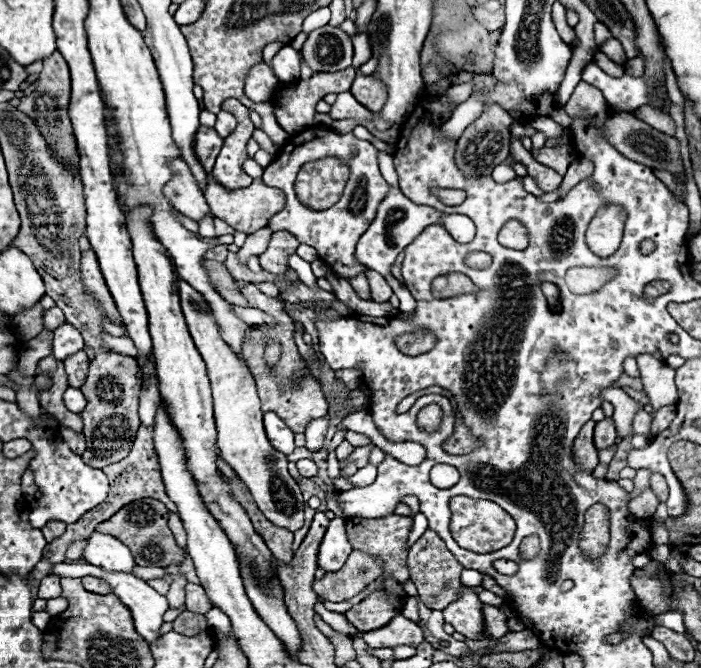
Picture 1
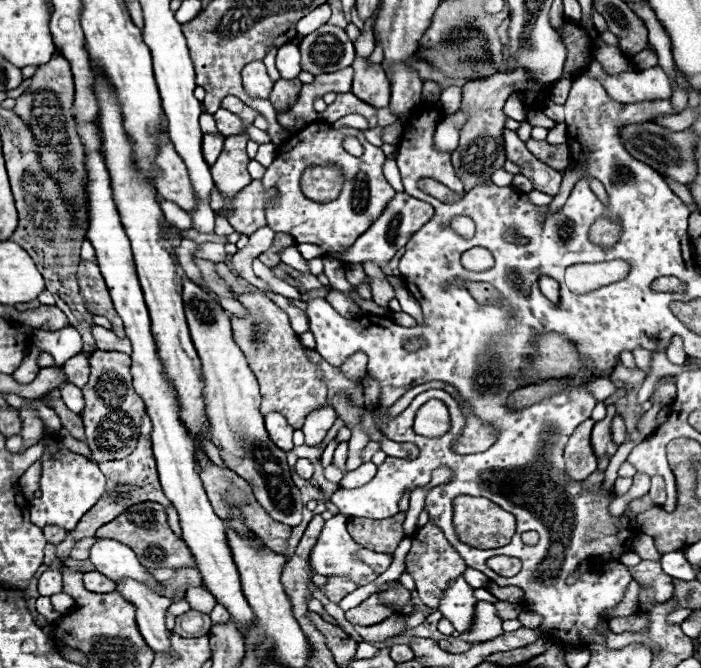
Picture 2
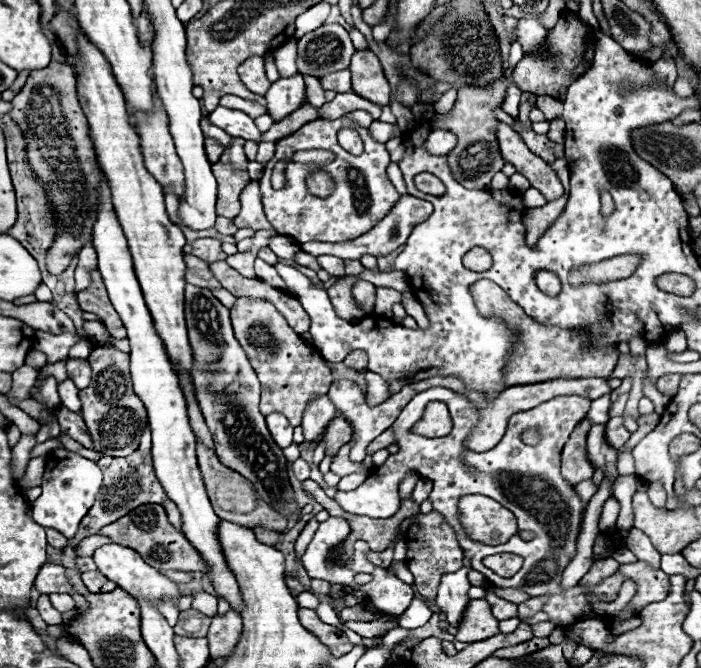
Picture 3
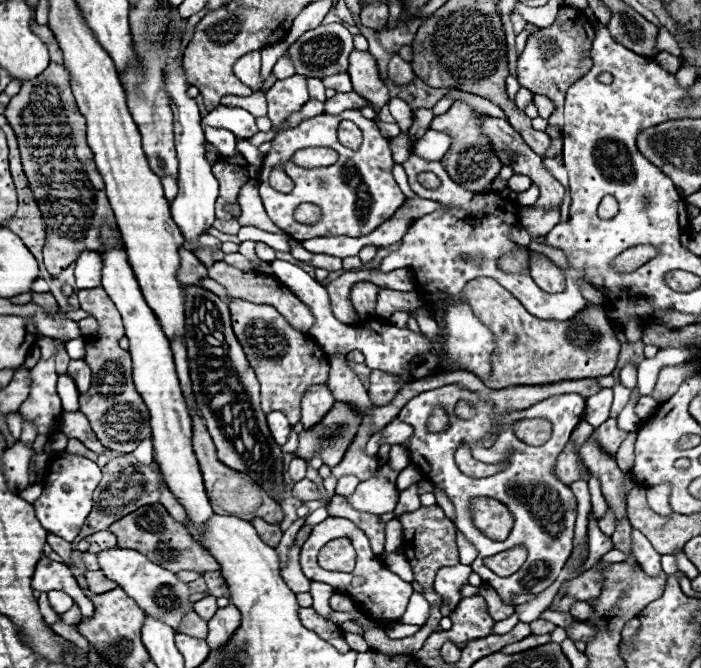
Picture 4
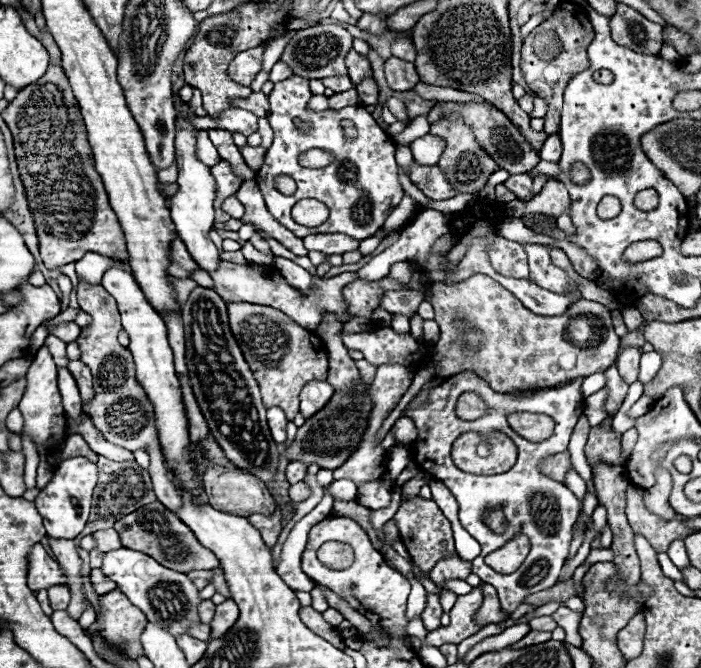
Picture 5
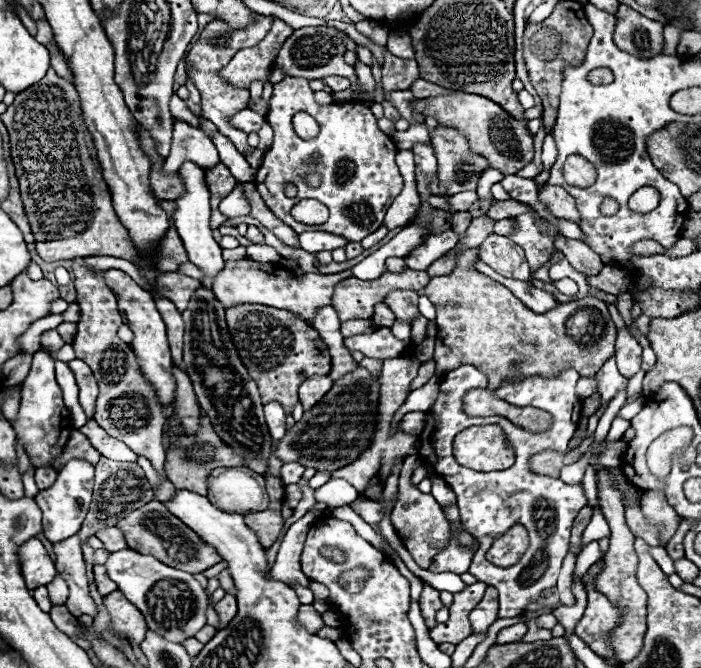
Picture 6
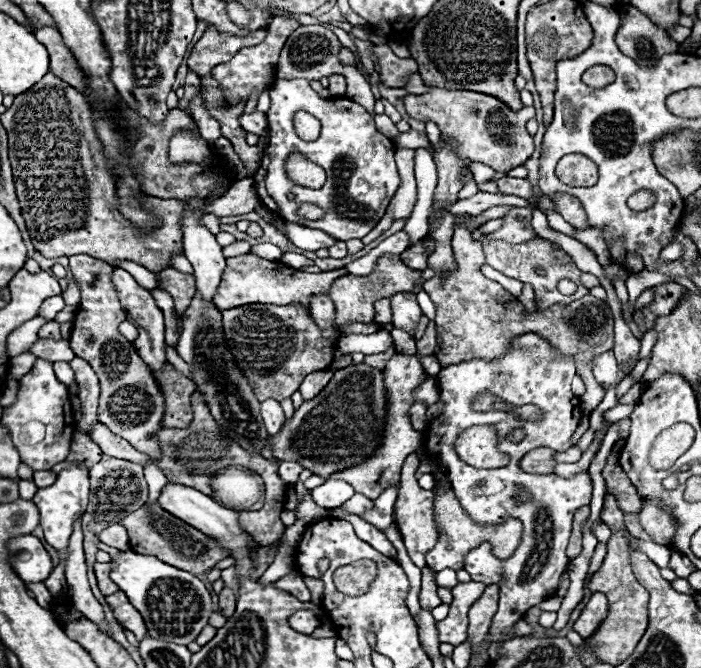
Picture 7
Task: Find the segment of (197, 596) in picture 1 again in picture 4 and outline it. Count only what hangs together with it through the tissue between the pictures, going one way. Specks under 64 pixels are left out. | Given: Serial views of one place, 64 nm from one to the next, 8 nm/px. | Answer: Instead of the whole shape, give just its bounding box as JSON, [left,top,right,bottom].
[194,596,218,620]

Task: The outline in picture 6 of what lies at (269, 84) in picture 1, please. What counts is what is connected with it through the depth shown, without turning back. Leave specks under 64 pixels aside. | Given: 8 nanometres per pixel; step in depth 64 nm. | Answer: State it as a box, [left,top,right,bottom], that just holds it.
[220,20,294,88]

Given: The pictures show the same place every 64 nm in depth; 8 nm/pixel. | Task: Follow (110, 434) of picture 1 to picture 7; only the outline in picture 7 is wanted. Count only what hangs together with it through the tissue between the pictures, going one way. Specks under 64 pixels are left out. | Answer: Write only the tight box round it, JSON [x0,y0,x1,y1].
[69,254,164,460]

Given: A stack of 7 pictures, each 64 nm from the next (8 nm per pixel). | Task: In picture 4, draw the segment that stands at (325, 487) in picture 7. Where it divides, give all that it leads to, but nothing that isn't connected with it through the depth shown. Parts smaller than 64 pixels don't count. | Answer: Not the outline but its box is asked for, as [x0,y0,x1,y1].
[336,476,358,496]

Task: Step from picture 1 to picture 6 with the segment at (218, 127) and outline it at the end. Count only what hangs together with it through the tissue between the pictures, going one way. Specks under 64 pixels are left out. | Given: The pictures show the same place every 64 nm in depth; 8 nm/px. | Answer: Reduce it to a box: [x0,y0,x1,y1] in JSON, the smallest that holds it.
[170,94,264,132]

